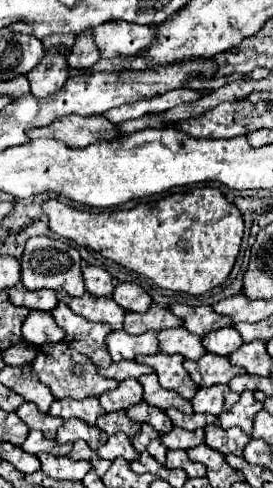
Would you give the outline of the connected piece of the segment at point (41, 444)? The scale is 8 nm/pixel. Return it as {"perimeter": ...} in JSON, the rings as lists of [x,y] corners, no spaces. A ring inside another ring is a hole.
{"perimeter":[[[30,430],[30,434],[28,434],[28,438],[24,440],[22,448],[24,448],[26,452],[32,452],[32,454],[48,452],[48,454],[54,454],[54,456],[66,456],[66,454],[72,450],[72,444],[70,444],[70,442],[58,444],[56,440],[44,438],[44,434],[40,434],[40,430]]]}

